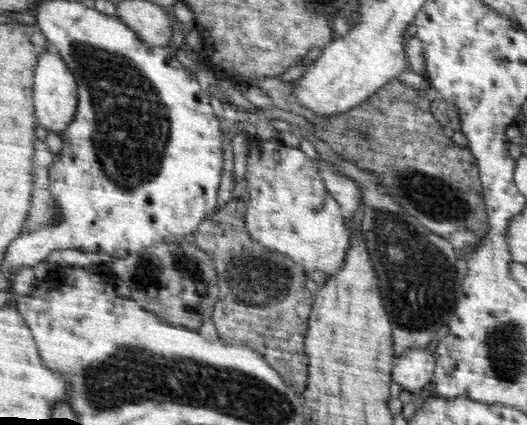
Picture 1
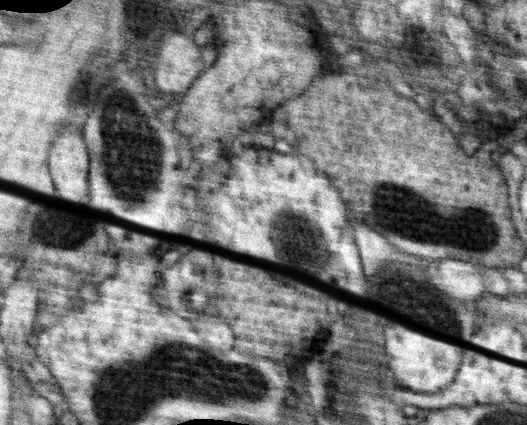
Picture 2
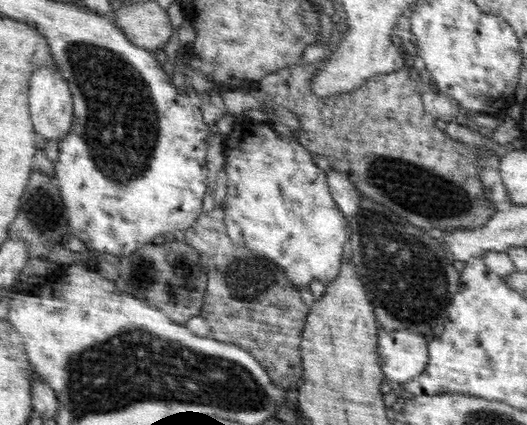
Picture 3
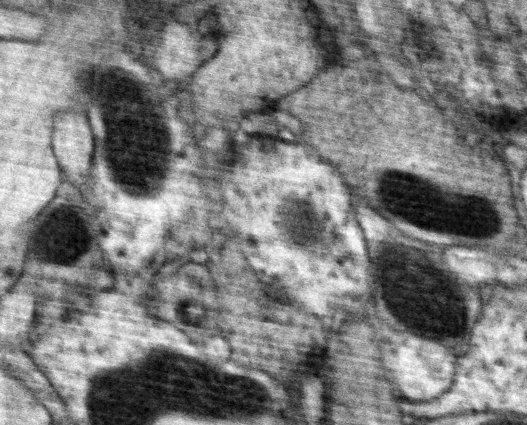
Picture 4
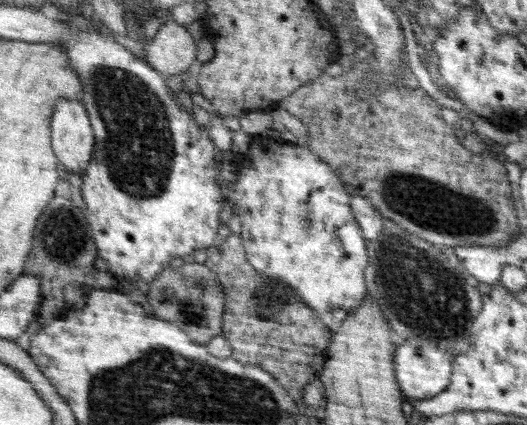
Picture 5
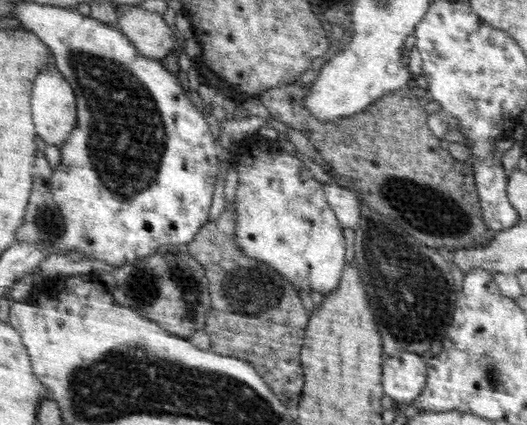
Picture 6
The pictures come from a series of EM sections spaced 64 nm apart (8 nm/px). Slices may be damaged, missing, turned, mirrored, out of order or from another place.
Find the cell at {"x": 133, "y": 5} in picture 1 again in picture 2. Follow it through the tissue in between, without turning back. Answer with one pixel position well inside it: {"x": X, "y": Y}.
{"x": 181, "y": 64}

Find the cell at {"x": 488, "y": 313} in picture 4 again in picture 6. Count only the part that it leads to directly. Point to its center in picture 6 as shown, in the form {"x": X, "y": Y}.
{"x": 492, "y": 364}

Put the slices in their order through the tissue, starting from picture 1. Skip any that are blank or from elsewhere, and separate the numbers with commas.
1, 6, 3, 5, 4, 2

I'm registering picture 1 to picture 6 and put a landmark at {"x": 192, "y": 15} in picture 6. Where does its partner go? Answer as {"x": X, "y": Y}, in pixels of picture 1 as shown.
{"x": 194, "y": 6}

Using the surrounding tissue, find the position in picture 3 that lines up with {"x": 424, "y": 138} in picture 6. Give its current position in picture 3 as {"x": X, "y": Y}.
{"x": 419, "y": 118}

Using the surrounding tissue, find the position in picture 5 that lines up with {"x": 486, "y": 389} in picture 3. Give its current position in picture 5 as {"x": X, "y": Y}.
{"x": 509, "y": 404}

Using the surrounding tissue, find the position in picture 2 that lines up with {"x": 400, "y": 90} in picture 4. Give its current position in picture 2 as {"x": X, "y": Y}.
{"x": 398, "y": 97}

